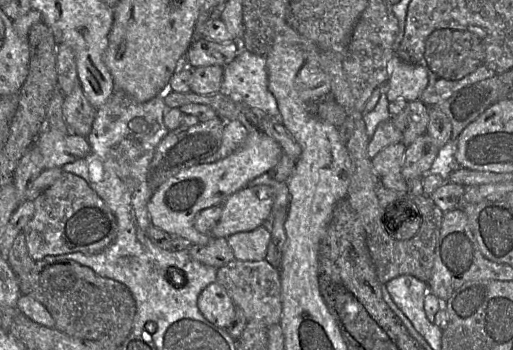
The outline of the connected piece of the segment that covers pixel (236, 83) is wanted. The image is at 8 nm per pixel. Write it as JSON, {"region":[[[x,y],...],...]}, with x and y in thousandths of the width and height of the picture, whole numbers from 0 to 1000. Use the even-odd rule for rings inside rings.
{"region":[[[483,143],[466,151],[456,171],[435,191],[435,229],[431,266],[450,280],[464,283],[472,297],[509,317],[520,334],[544,337],[546,317],[536,274],[522,254],[522,217],[519,163],[493,154]]]}

